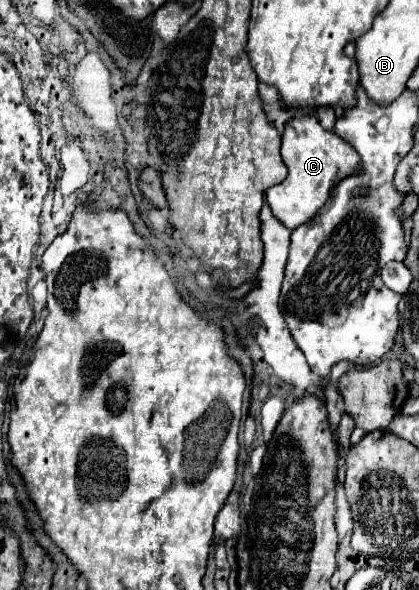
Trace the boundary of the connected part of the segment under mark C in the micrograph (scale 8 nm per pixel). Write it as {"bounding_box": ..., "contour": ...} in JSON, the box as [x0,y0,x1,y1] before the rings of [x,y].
{"bounding_box":[266,114,362,230],"contour":[[[312,114],[294,118],[286,124],[282,136],[282,160],[288,168],[288,176],[284,182],[266,190],[266,202],[270,204],[274,218],[278,218],[288,230],[310,222],[328,200],[332,186],[362,170],[358,152],[334,132],[324,130]]]}

